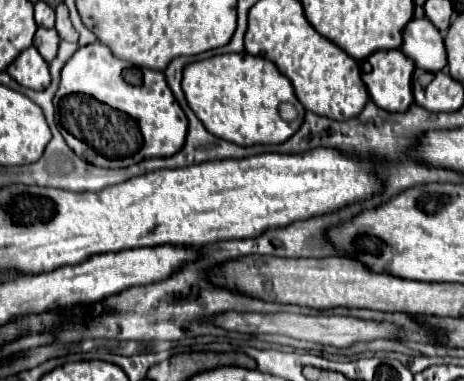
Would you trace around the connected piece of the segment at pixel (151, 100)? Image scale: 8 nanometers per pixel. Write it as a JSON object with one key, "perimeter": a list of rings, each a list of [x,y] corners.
{"perimeter":[[[101,42],[79,48],[61,68],[59,90],[53,98],[55,124],[73,152],[89,164],[103,168],[127,168],[145,158],[165,158],[179,152],[187,134],[187,116],[173,98],[163,72],[119,60]]]}

